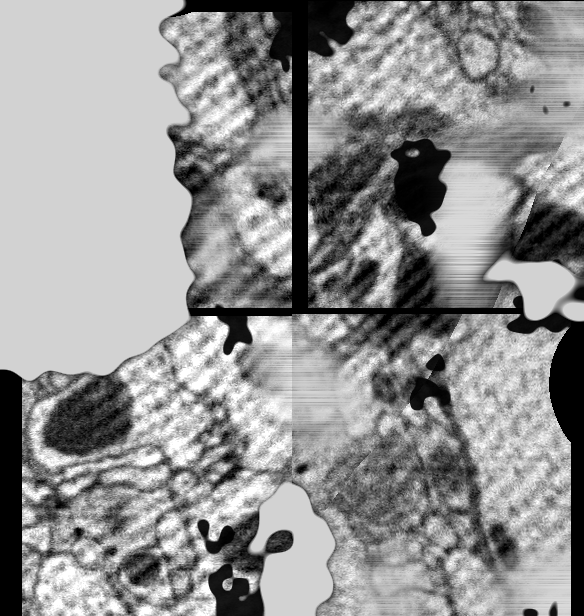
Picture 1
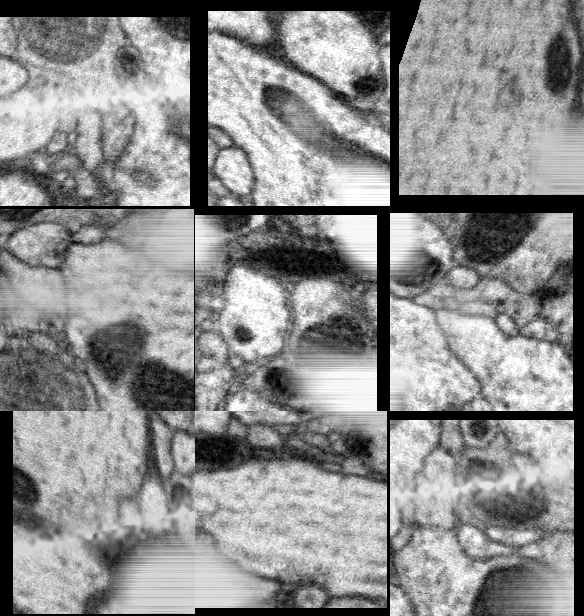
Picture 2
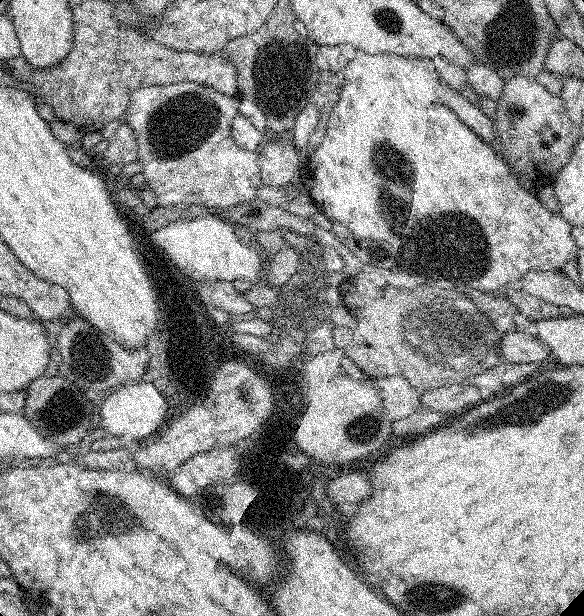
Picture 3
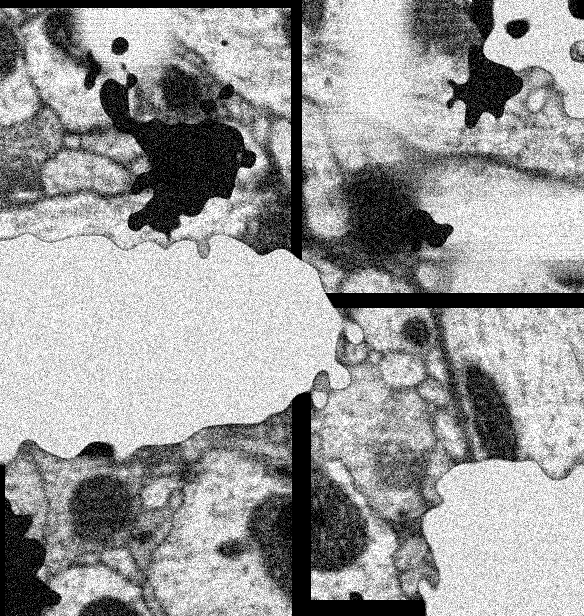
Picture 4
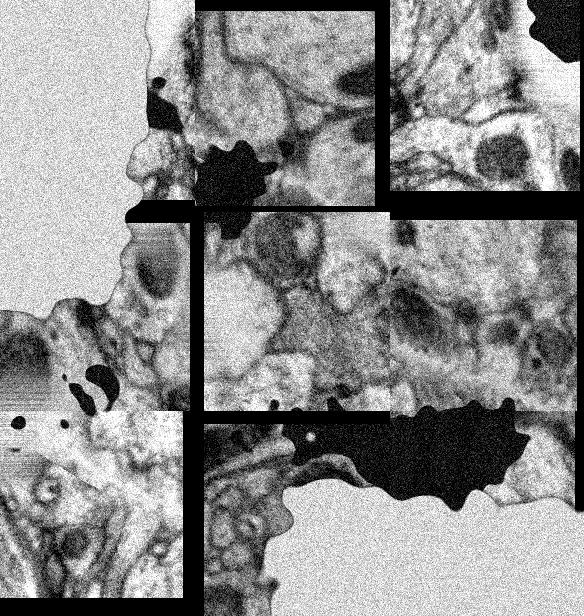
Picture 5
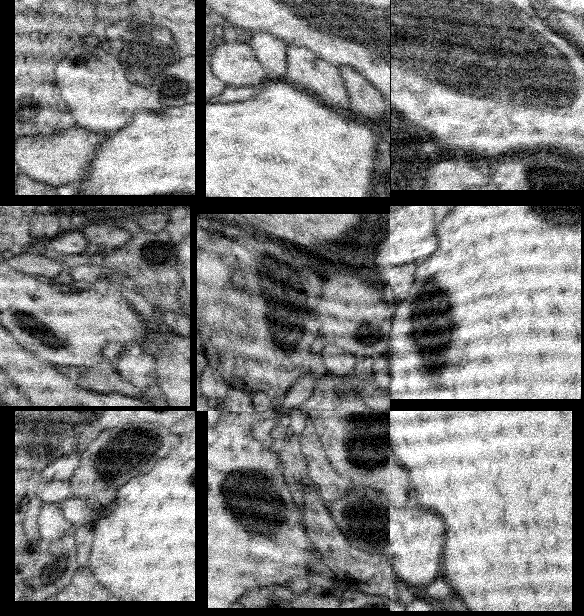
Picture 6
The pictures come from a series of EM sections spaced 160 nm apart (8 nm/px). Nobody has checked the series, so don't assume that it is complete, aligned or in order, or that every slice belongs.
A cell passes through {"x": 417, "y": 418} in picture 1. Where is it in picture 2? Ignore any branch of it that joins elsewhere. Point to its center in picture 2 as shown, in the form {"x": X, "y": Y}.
{"x": 186, "y": 452}

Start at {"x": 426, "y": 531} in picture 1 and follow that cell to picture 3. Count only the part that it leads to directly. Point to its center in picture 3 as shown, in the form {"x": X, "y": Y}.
{"x": 521, "y": 347}

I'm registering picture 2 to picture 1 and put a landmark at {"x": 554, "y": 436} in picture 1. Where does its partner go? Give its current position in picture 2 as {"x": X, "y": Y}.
{"x": 449, "y": 139}

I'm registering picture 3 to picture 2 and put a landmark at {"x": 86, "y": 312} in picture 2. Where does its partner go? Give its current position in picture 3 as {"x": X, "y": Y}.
{"x": 506, "y": 260}

